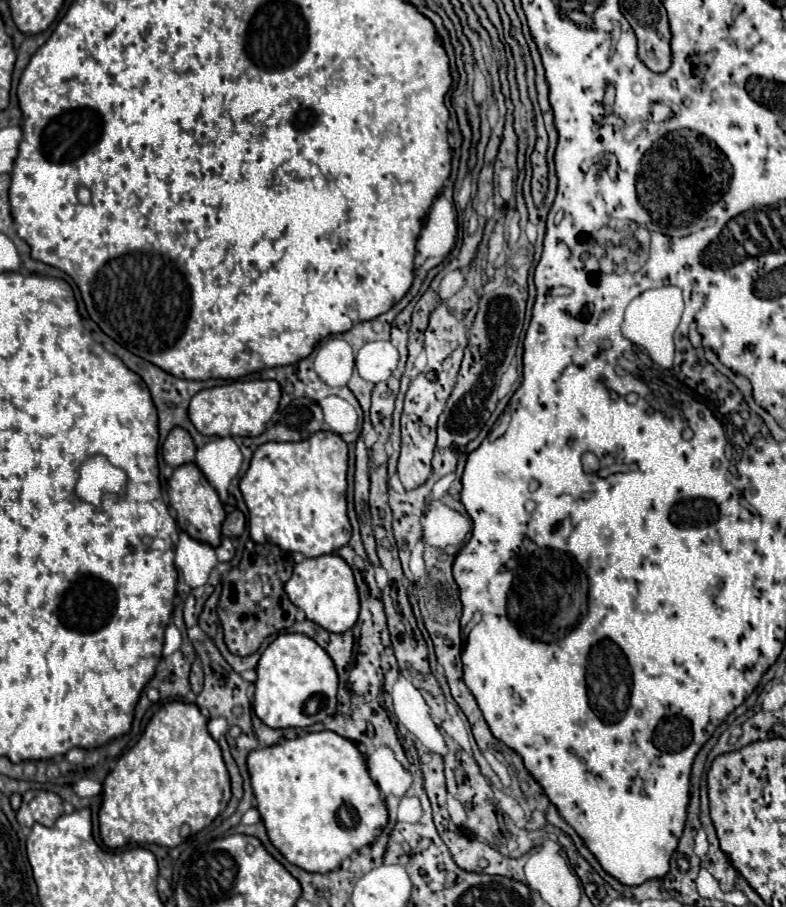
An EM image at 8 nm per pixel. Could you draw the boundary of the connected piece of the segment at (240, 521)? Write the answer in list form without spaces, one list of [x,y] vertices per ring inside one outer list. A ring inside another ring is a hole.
[[[232,511],[222,523],[222,535],[224,537],[238,537],[244,531],[244,525],[246,525],[244,515],[240,511]]]

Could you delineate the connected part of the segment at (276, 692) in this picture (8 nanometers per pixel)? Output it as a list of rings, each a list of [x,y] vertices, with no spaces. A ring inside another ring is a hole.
[[[282,633],[278,635],[262,653],[258,665],[256,665],[256,691],[254,691],[254,713],[260,717],[260,721],[272,729],[286,729],[286,727],[308,727],[312,723],[320,723],[326,717],[334,715],[336,711],[336,689],[338,689],[338,675],[334,669],[332,659],[326,655],[326,651],[310,637],[300,633]]]

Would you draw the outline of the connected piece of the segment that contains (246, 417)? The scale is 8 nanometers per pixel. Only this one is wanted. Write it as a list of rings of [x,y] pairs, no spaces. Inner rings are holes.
[[[252,379],[252,381],[232,381],[228,385],[218,385],[210,389],[198,391],[188,407],[190,421],[202,435],[216,437],[234,437],[234,435],[260,435],[278,409],[280,401],[280,385],[268,379]]]

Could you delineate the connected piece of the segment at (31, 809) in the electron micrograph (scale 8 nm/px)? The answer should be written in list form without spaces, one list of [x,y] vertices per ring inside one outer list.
[[[26,791],[22,795],[22,805],[16,813],[20,825],[30,827],[32,823],[40,823],[44,827],[52,827],[52,823],[62,815],[62,799],[50,791]]]

